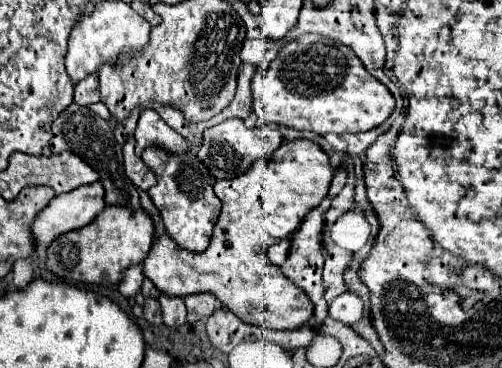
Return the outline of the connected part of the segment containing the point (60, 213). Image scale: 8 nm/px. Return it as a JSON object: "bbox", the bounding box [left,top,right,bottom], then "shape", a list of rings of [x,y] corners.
{"bbox":[32,182,106,248],"shape":[[[92,182],[88,186],[80,186],[80,188],[72,190],[72,192],[54,196],[52,202],[42,212],[38,212],[36,220],[32,222],[32,238],[36,240],[36,248],[50,246],[52,240],[58,238],[60,234],[90,224],[104,210],[104,206],[106,206],[106,202],[104,202],[104,188],[102,188],[100,182]]]}

